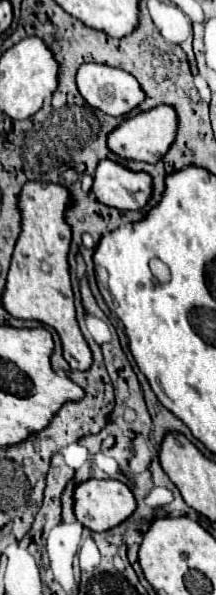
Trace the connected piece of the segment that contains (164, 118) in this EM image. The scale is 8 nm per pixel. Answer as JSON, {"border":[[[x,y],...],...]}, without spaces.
{"border":[[[157,106],[147,112],[139,112],[133,118],[123,120],[115,130],[107,134],[107,148],[125,160],[143,160],[143,162],[159,162],[163,154],[169,150],[173,142],[173,134],[177,130],[177,116],[171,106]]]}

